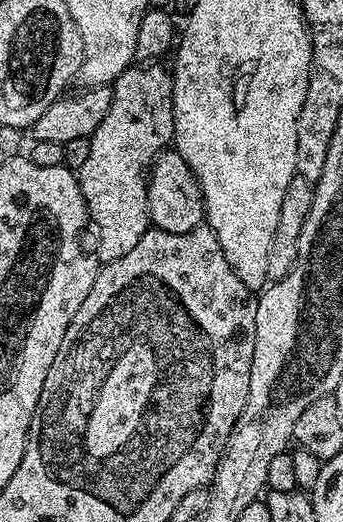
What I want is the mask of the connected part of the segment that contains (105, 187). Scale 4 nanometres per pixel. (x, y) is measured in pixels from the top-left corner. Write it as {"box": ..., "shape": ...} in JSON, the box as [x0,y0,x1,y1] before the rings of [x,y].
{"box":[76,61,173,263],"shape":[[[145,61],[129,67],[111,84],[111,109],[107,109],[107,117],[99,121],[99,129],[95,129],[95,133],[89,136],[91,153],[87,153],[87,162],[76,172],[77,184],[80,185],[85,198],[88,218],[92,226],[93,223],[97,226],[96,254],[105,263],[123,257],[123,253],[131,253],[131,249],[139,245],[139,237],[143,237],[143,233],[151,227],[147,176],[154,159],[173,142],[173,76],[166,68],[164,71],[159,64],[157,61]]]}

